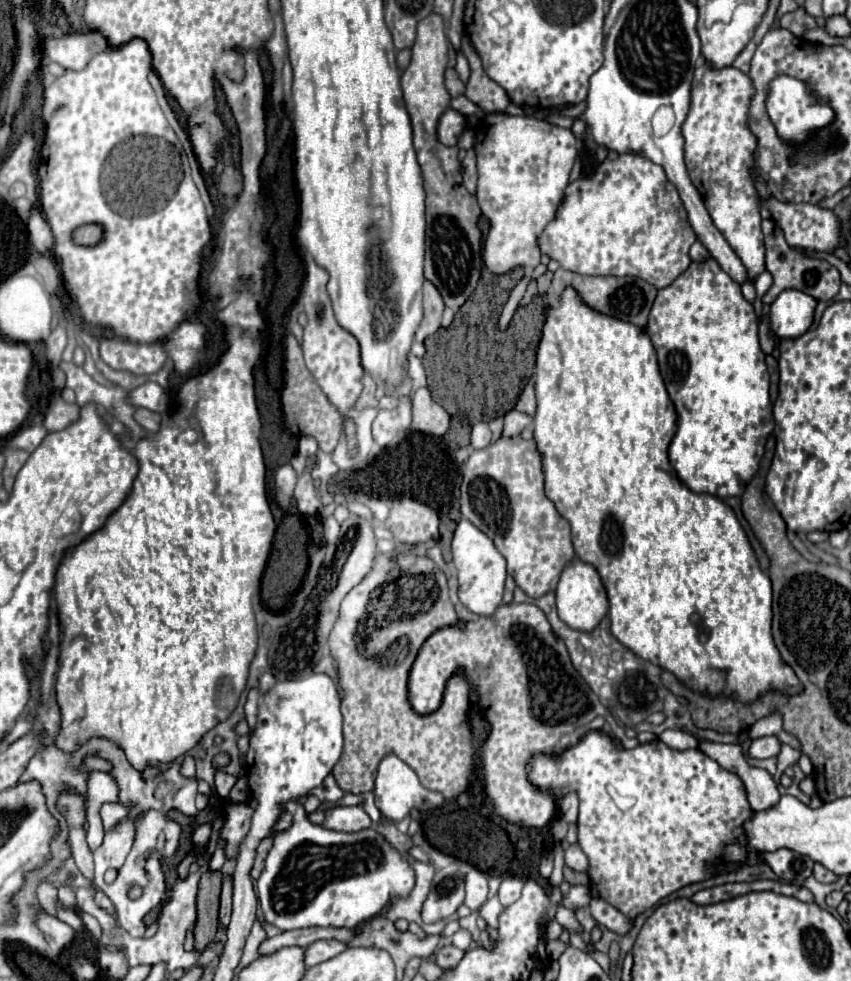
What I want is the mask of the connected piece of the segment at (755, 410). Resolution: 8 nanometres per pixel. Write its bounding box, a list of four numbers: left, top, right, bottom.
[645,258,775,498]

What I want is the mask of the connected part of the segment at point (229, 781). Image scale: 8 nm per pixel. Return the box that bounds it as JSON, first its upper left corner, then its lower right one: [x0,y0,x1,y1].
[215,772,237,798]

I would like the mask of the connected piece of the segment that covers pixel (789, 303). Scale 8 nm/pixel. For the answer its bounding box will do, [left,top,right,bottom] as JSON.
[771,290,817,338]

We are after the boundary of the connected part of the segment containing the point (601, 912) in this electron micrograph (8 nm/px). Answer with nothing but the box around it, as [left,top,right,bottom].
[591,898,633,936]

